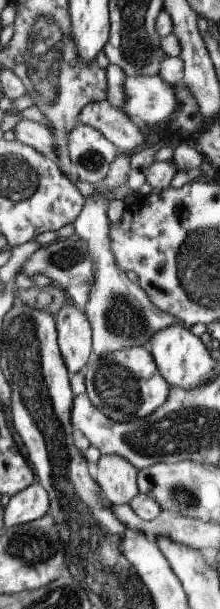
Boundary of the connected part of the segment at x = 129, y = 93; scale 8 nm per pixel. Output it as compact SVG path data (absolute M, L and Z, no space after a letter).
M158 74L125 77L122 112L138 127L162 127L175 111L177 98L173 85L164 82Z

